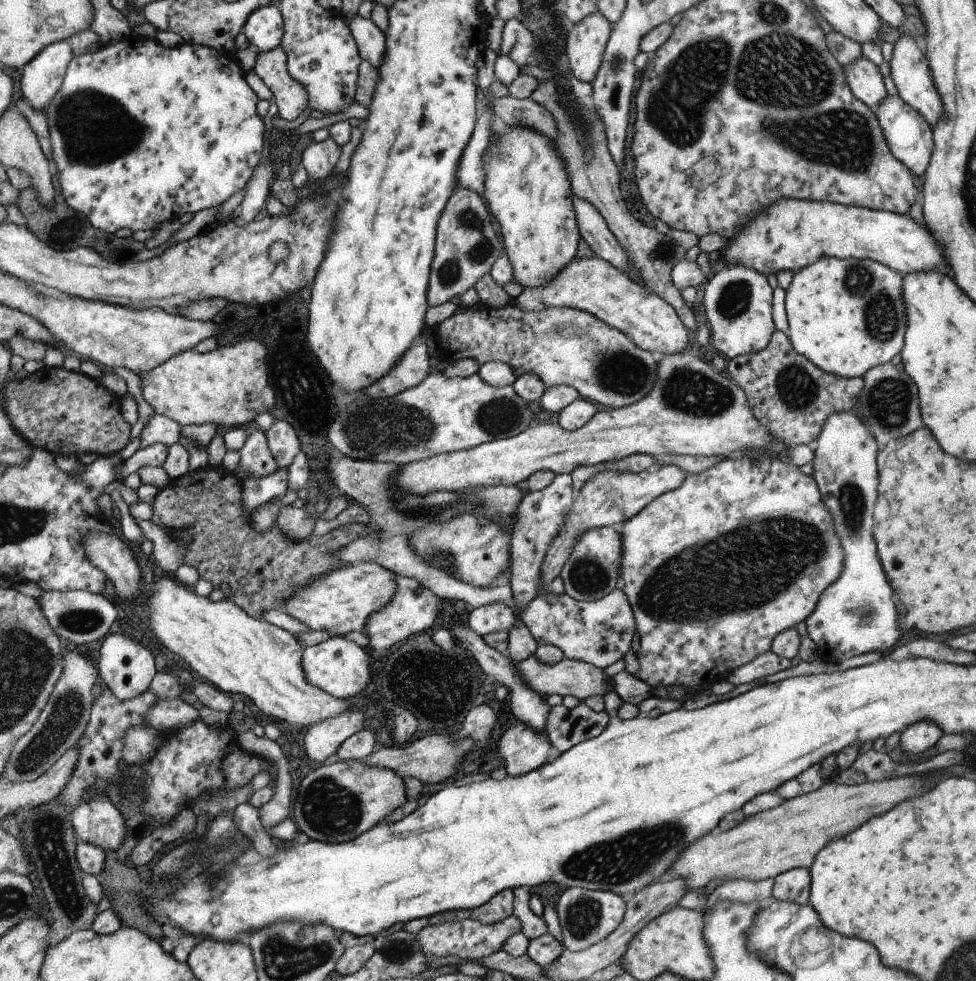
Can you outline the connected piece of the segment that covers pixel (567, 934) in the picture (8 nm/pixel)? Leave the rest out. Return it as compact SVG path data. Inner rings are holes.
M568 887L555 904L563 932L562 946L571 951L583 951L604 940L622 922L626 903L617 892Z

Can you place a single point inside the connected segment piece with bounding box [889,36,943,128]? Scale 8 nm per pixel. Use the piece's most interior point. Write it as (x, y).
(910, 70)

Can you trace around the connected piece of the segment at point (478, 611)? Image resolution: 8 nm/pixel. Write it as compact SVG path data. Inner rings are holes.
M504 603L487 604L473 608L467 614L468 626L477 634L483 637L488 633L497 633L509 630L517 623L516 614Z

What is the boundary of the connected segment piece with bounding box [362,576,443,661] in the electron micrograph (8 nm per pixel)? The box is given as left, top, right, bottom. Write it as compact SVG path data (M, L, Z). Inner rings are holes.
M397 576L396 582L398 583L398 588L393 599L386 607L375 613L362 630L362 632L367 631L370 633L372 641L366 648L371 652L375 661L396 642L400 642L404 638L407 639L414 634L418 634L418 632L424 632L428 628L432 629L434 622L441 614L442 598L422 581L419 581L416 577ZM370 645L374 646L374 650L370 649Z

